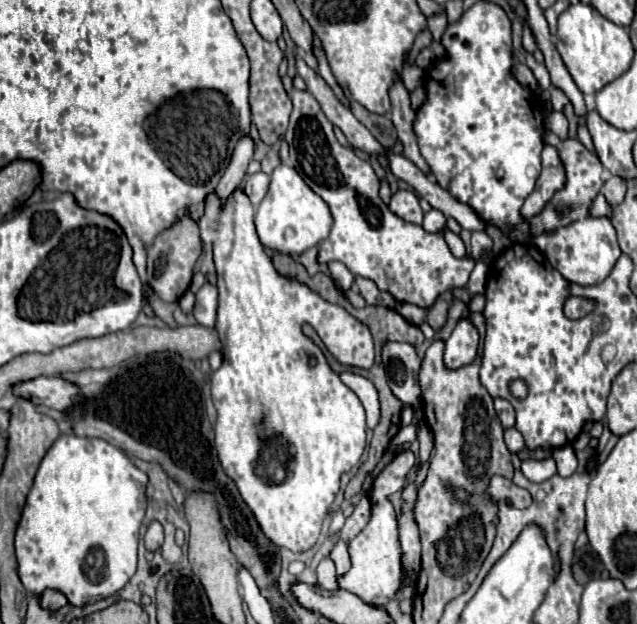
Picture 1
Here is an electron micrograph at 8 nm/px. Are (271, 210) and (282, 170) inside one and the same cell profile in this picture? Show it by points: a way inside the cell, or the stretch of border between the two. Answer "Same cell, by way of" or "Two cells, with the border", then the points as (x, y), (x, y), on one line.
Same cell, by way of (287, 191)

